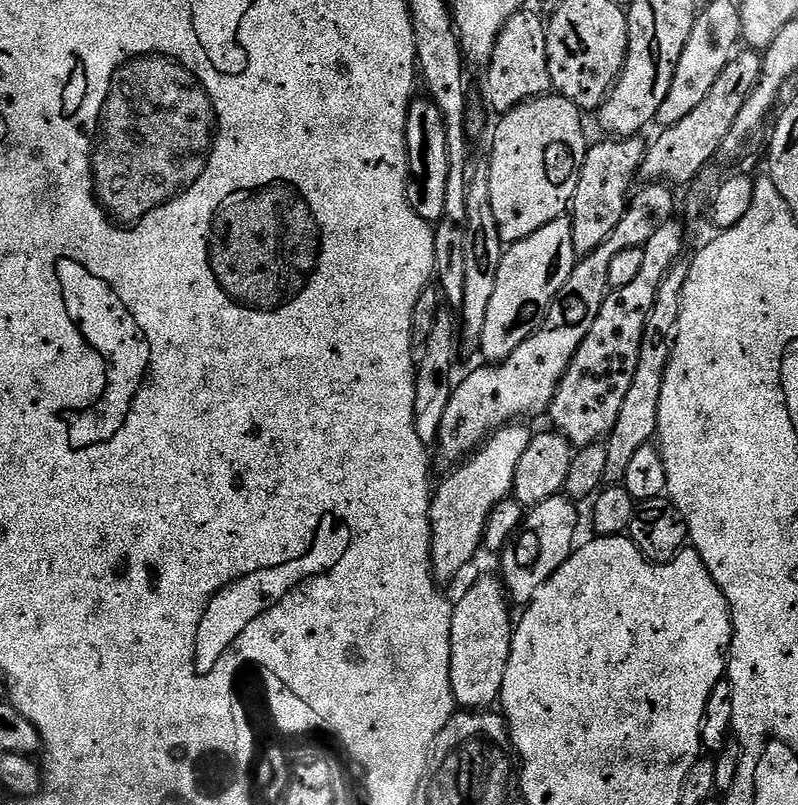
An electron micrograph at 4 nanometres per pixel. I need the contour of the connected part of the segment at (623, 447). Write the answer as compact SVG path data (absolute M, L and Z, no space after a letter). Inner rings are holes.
M677 262L662 278L662 286L658 286L658 295L654 297L654 306L650 310L650 318L646 318L646 326L642 330L642 350L638 350L638 370L634 370L634 382L630 382L630 391L622 398L622 410L618 413L618 422L614 422L614 430L606 438L606 474L605 481L616 486L626 474L626 466L634 459L637 450L644 444L653 443L658 426L658 402L662 394L662 382L666 366L672 357L676 345L678 318L682 314L682 290L686 286L686 278L690 278L688 264Z

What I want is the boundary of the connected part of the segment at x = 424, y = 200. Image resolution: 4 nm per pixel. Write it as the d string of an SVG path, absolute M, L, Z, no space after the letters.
M427 98L413 99L412 105L408 108L406 142L408 143L408 201L414 214L418 214L418 218L435 226L446 210L446 178L450 174L450 166L444 119L434 101Z

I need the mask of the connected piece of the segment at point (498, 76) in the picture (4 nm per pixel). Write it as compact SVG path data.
M528 11L516 12L510 22L502 26L490 62L486 65L485 72L488 73L484 76L484 100L496 114L517 108L527 100L535 100L552 88L548 69L548 30L545 21L540 21L541 17L535 11Z

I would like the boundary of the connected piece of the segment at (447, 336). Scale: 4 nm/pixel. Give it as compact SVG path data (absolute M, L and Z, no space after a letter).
M442 310L434 318L430 329L430 338L419 349L416 362L416 385L414 386L414 414L418 438L432 446L436 444L438 430L442 426L442 414L446 414L446 405L450 403L454 379L452 380L452 363L456 360L456 340L458 344L458 324L453 313Z

